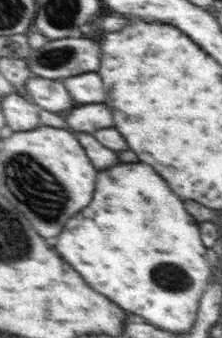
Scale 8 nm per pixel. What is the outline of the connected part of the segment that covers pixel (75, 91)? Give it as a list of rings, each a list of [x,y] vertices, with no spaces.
[[[86,72],[78,75],[72,75],[61,80],[70,95],[78,103],[102,103],[104,99],[104,83],[100,75],[94,72]]]

